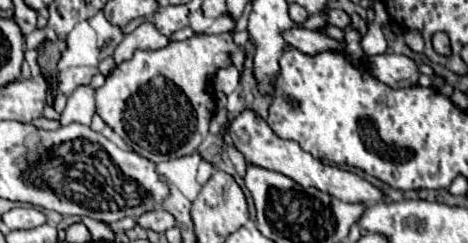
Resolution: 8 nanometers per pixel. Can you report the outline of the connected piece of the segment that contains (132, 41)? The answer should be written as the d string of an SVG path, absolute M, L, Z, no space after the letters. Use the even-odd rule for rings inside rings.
M144 21L132 33L124 35L122 43L114 51L114 61L122 63L134 55L136 49L162 49L168 45L168 37L162 35L152 21Z

